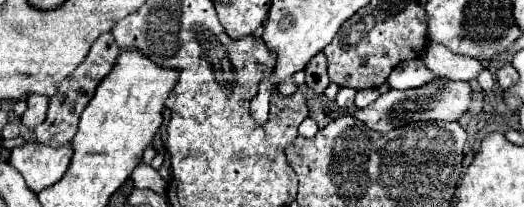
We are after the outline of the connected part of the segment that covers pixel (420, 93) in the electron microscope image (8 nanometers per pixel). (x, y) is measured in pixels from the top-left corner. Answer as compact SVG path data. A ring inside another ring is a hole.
M429 82L413 90L389 90L381 94L367 108L357 108L355 118L367 124L367 128L377 132L391 132L407 122L417 120L459 120L471 104L471 86L469 82Z

